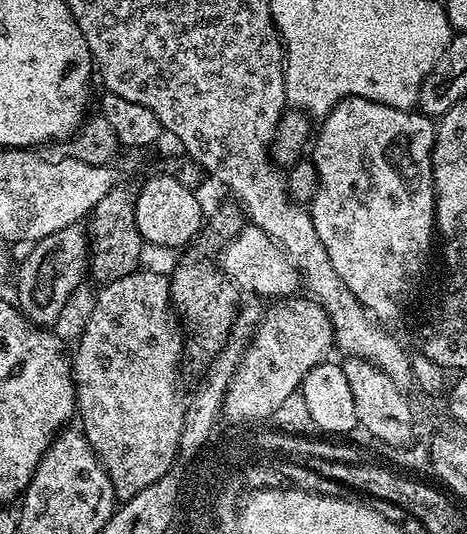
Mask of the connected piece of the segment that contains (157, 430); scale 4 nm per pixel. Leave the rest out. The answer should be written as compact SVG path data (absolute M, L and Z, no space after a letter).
M137 270L128 274L127 277L116 278L105 286L99 287L96 293L92 314L88 317L82 336L76 340L78 349L75 350L74 356L72 352L76 416L77 419L82 419L82 425L80 425L82 435L90 443L94 453L98 455L98 461L101 462L102 469L110 475L115 501L121 502L140 494L140 490L144 490L144 486L152 486L152 482L156 482L161 476L165 476L167 471L175 467L176 461L179 459L178 443L184 426L184 410L187 402L187 397L182 396L182 376L178 373L178 363L184 360L184 332L174 311L174 305L170 303L169 275Z

